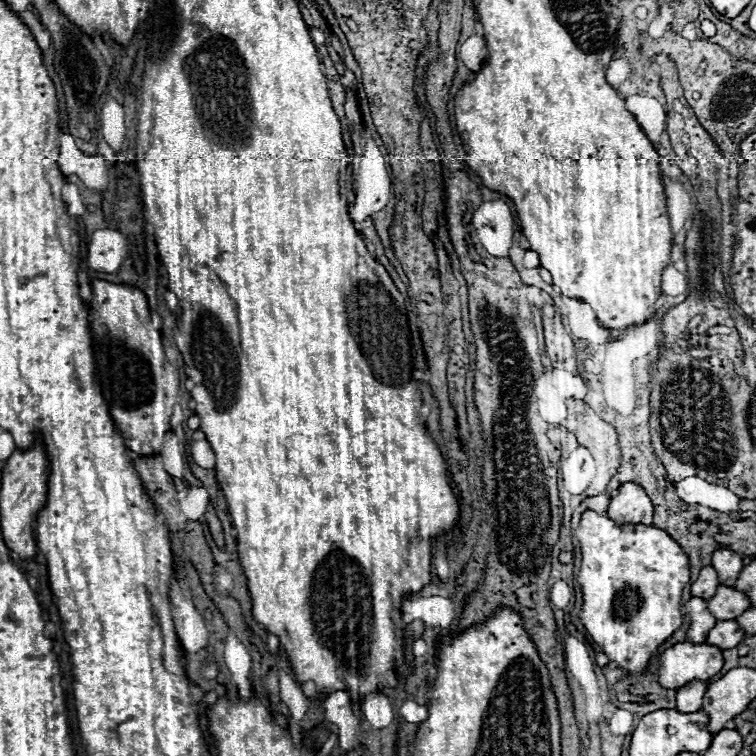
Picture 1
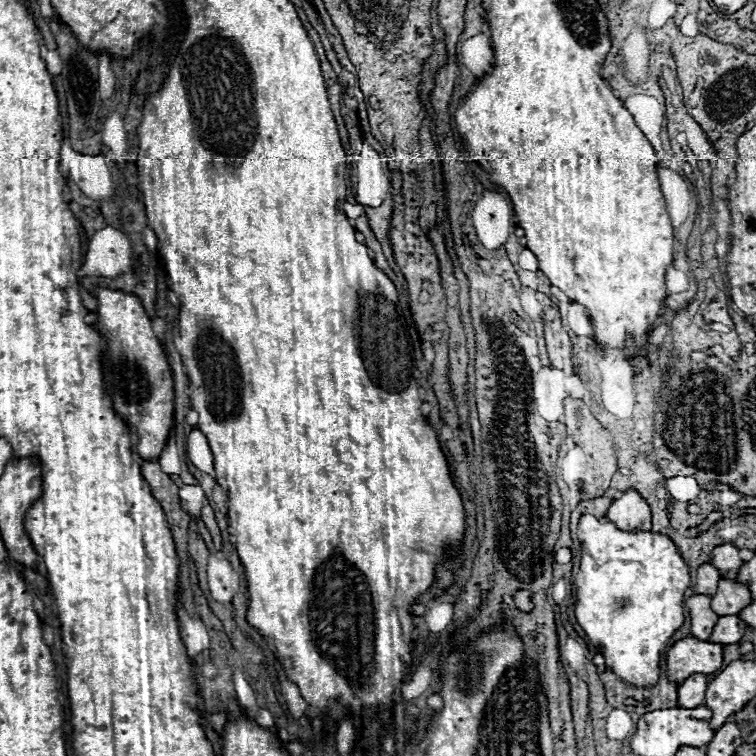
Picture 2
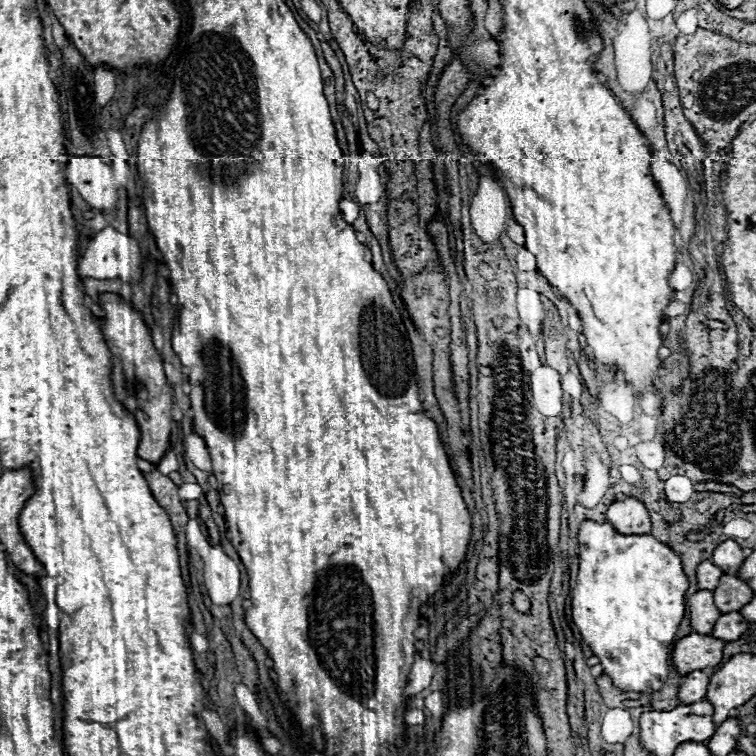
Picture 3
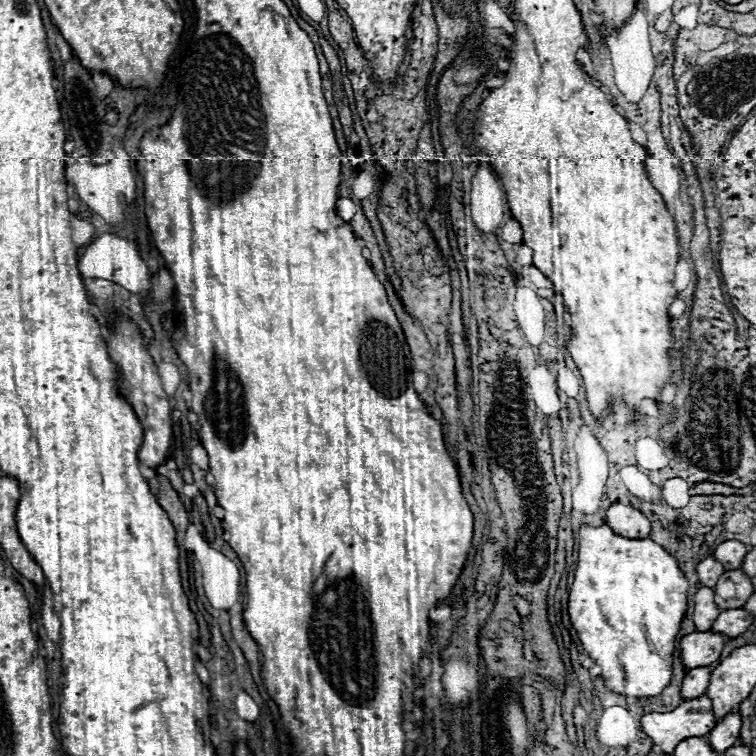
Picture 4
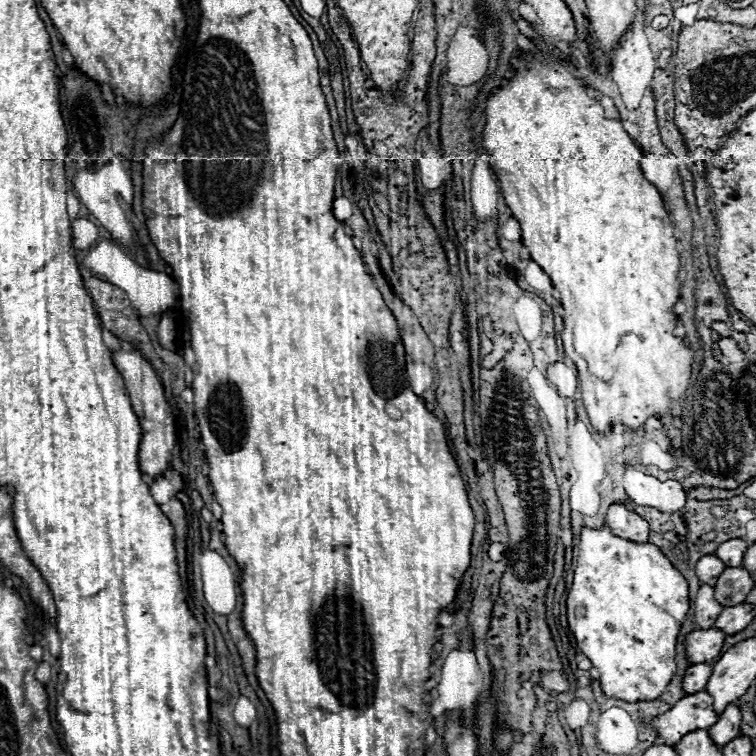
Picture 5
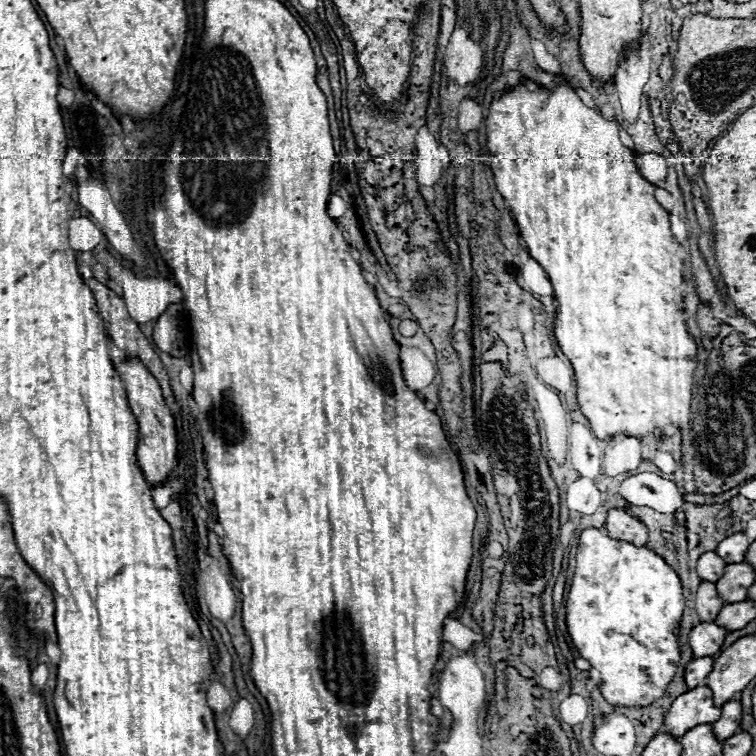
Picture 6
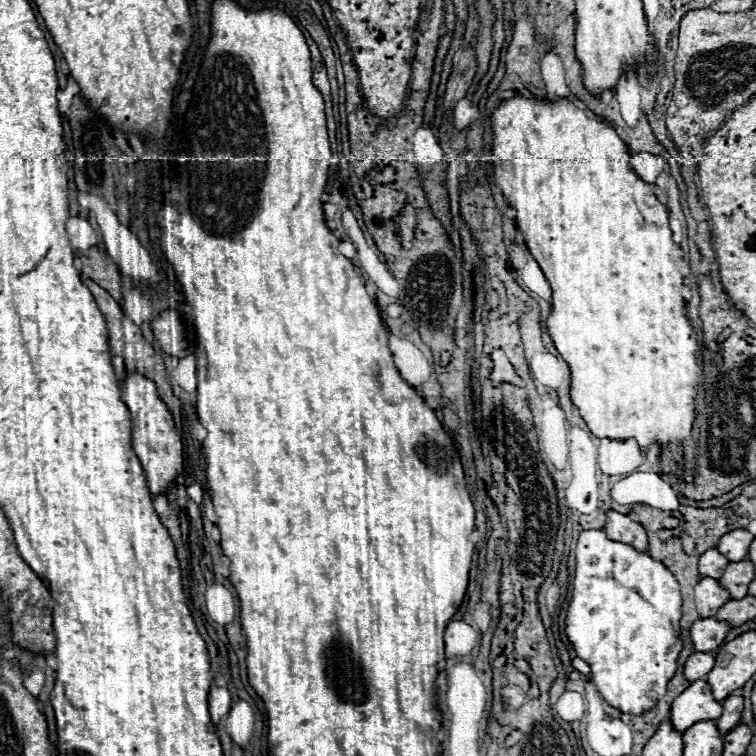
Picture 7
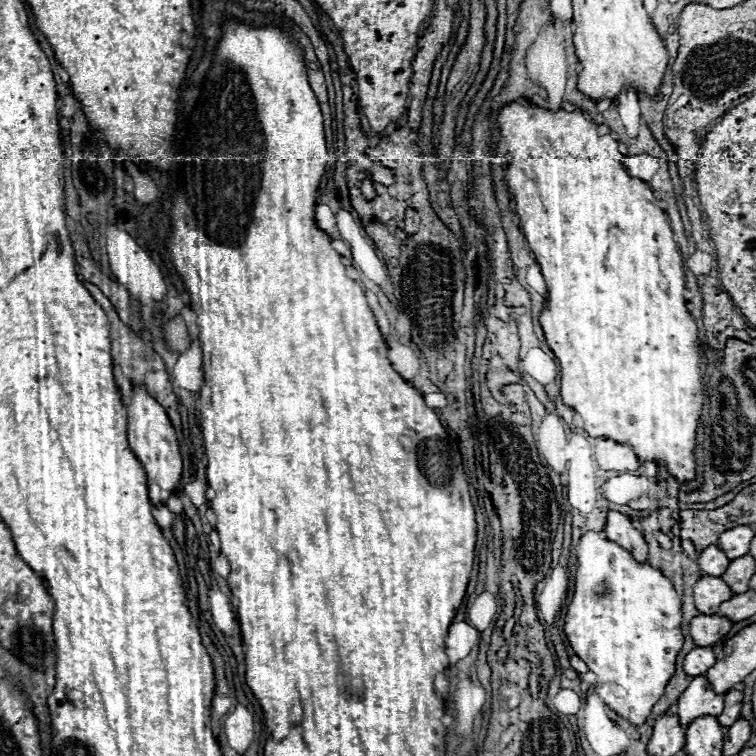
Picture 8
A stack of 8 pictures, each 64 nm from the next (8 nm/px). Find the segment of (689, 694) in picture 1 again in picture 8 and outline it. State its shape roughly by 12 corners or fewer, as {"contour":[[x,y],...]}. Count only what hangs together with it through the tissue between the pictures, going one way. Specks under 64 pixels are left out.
{"contour":[[694,648],[684,658],[688,676],[704,676],[714,666],[712,648]]}

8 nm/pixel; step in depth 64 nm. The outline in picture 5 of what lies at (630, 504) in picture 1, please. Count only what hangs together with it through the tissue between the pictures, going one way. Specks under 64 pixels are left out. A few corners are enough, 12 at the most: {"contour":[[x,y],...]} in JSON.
{"contour":[[624,504],[608,508],[606,526],[620,538],[648,540],[648,522]]}

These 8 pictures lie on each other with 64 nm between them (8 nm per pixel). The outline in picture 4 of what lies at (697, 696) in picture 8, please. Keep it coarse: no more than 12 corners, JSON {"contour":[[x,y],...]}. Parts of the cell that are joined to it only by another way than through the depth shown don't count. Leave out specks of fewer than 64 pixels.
{"contour":[[708,696],[642,716],[656,752],[716,726]]}

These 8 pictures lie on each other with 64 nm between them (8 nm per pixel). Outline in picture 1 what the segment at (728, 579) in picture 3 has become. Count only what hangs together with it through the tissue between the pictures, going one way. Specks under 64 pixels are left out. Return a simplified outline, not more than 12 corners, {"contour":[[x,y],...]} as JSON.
{"contour":[[718,586],[708,608],[716,620],[734,620],[752,604],[734,588]]}

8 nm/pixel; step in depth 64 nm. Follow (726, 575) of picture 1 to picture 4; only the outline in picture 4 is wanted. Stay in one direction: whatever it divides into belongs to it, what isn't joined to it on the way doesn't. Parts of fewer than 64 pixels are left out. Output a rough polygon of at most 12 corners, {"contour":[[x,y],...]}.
{"contour":[[726,540],[712,556],[724,570],[738,570],[746,556],[746,546]]}

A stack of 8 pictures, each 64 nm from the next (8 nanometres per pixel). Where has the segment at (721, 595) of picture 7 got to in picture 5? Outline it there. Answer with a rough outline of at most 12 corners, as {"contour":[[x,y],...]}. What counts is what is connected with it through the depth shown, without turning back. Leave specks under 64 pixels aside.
{"contour":[[700,586],[694,600],[694,622],[712,628],[720,614],[712,586]]}

